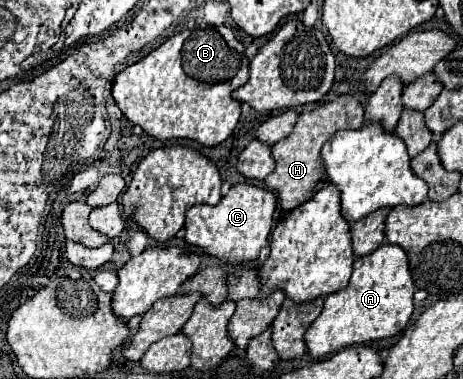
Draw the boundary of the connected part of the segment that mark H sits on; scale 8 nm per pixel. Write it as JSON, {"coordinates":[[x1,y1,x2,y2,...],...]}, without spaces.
{"coordinates":[[343,93,335,101,323,103,311,111,301,113,295,129,285,139,277,141,271,151,277,161,275,171,265,177,265,185,275,189,279,193,279,203,283,209,295,209,301,203,305,203,311,195,317,193,317,189,323,189,327,181,327,173,323,173,323,161,321,161,321,147,327,139,331,139,339,129,357,129,365,123,365,113,361,103,349,95]]}

